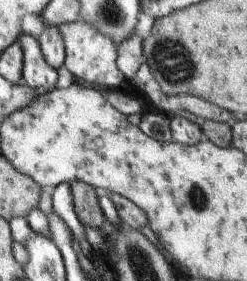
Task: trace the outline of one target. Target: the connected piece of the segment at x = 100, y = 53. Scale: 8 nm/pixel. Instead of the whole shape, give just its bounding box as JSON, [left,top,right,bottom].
[59,20,127,92]

